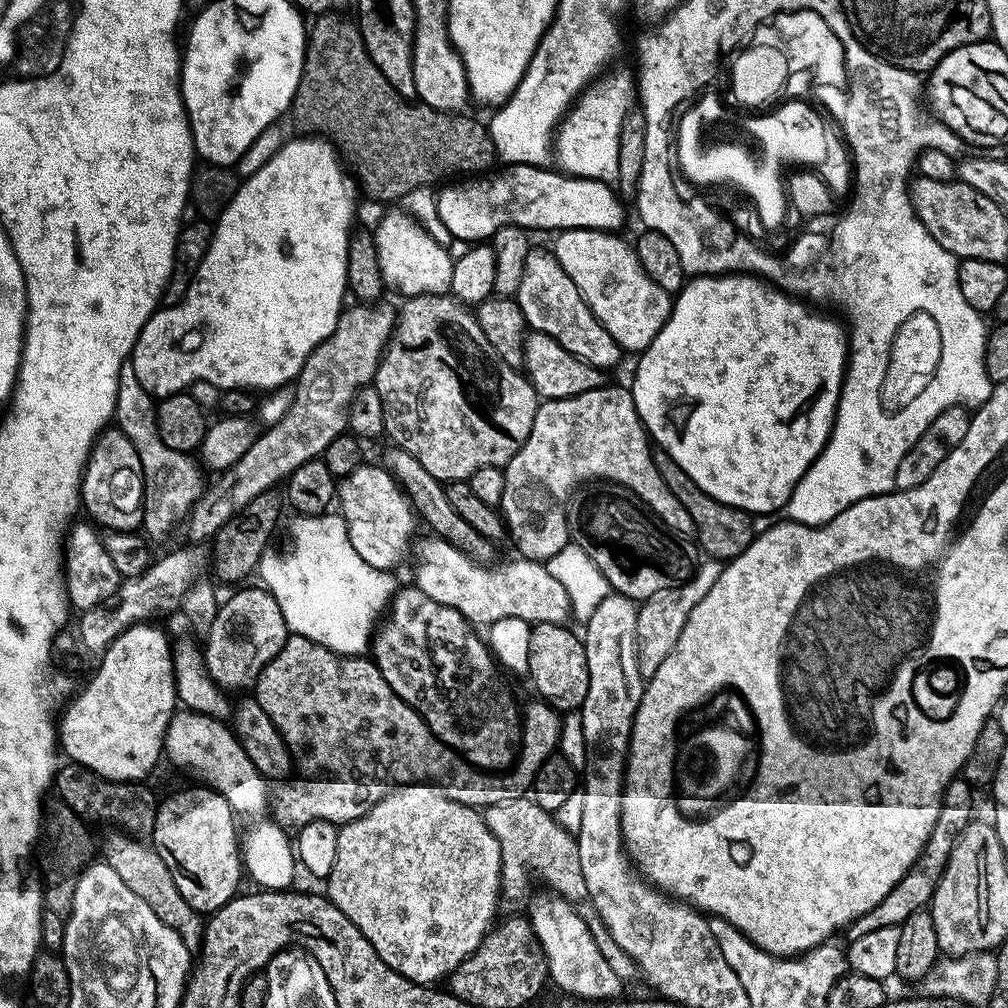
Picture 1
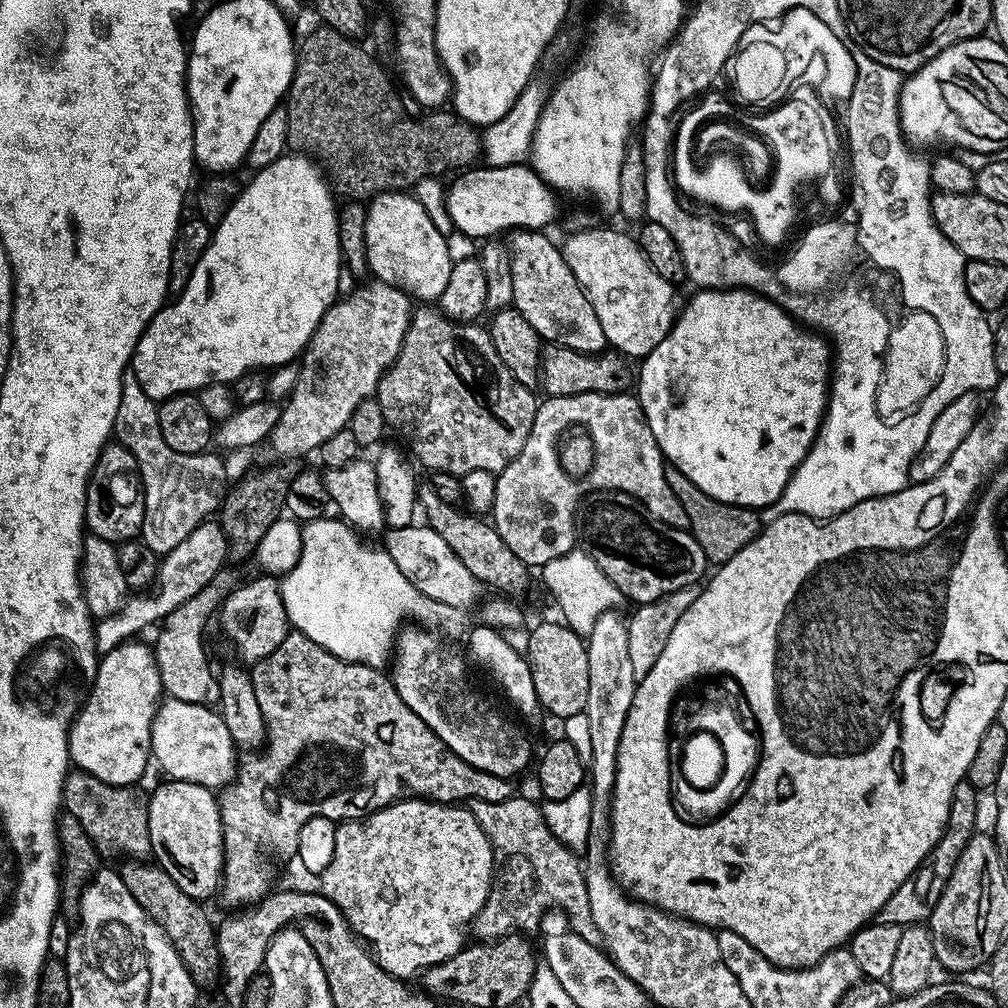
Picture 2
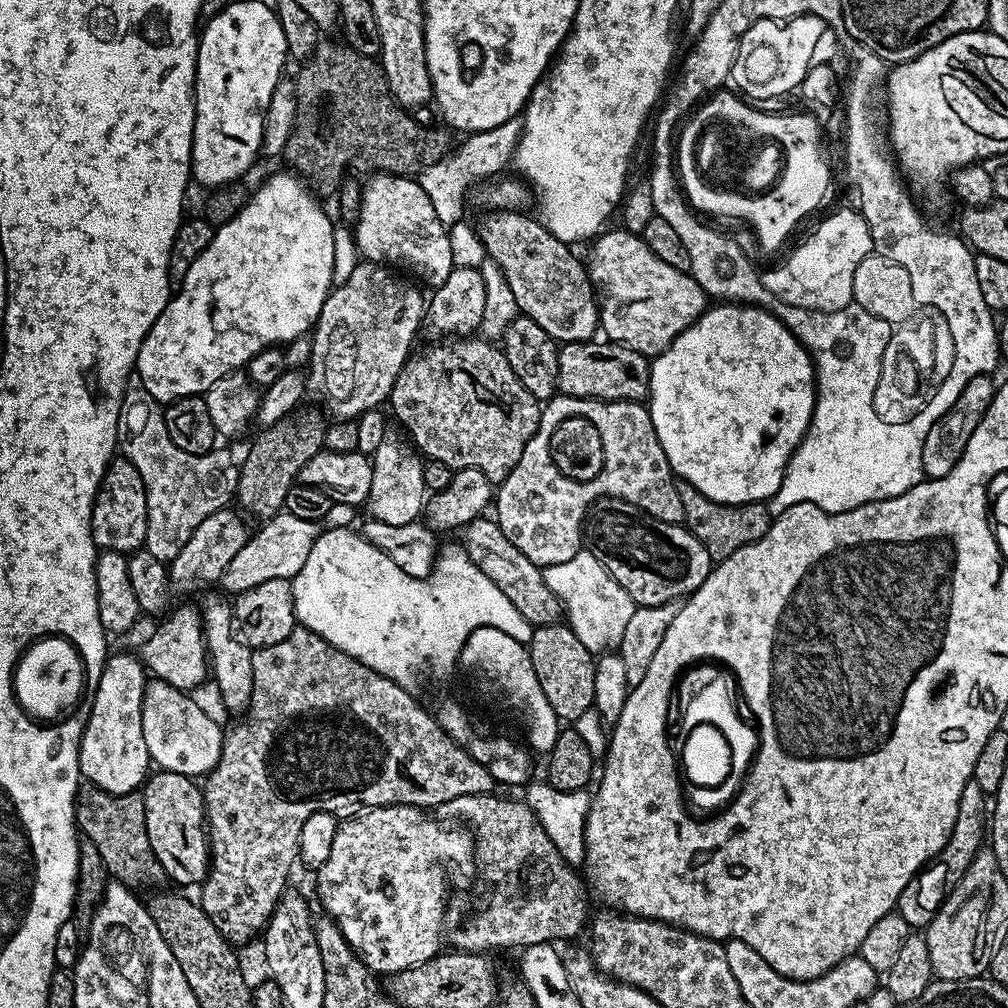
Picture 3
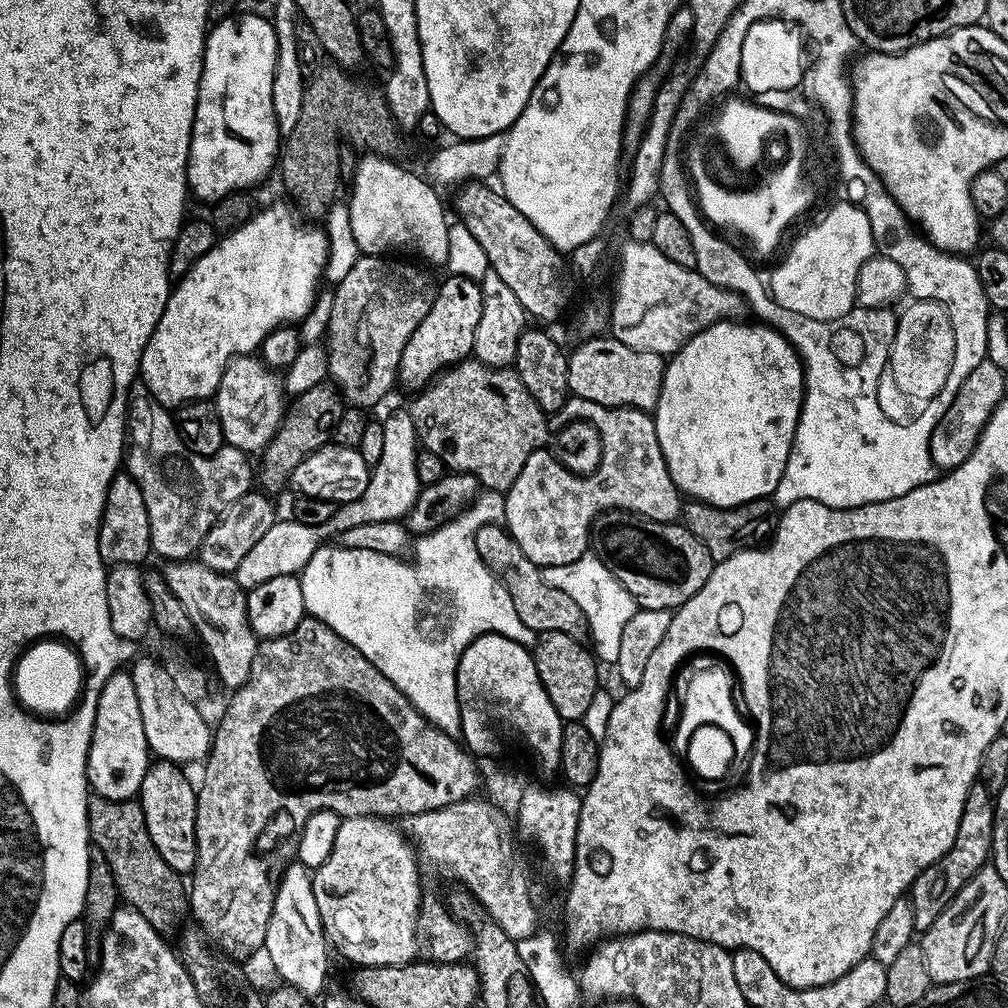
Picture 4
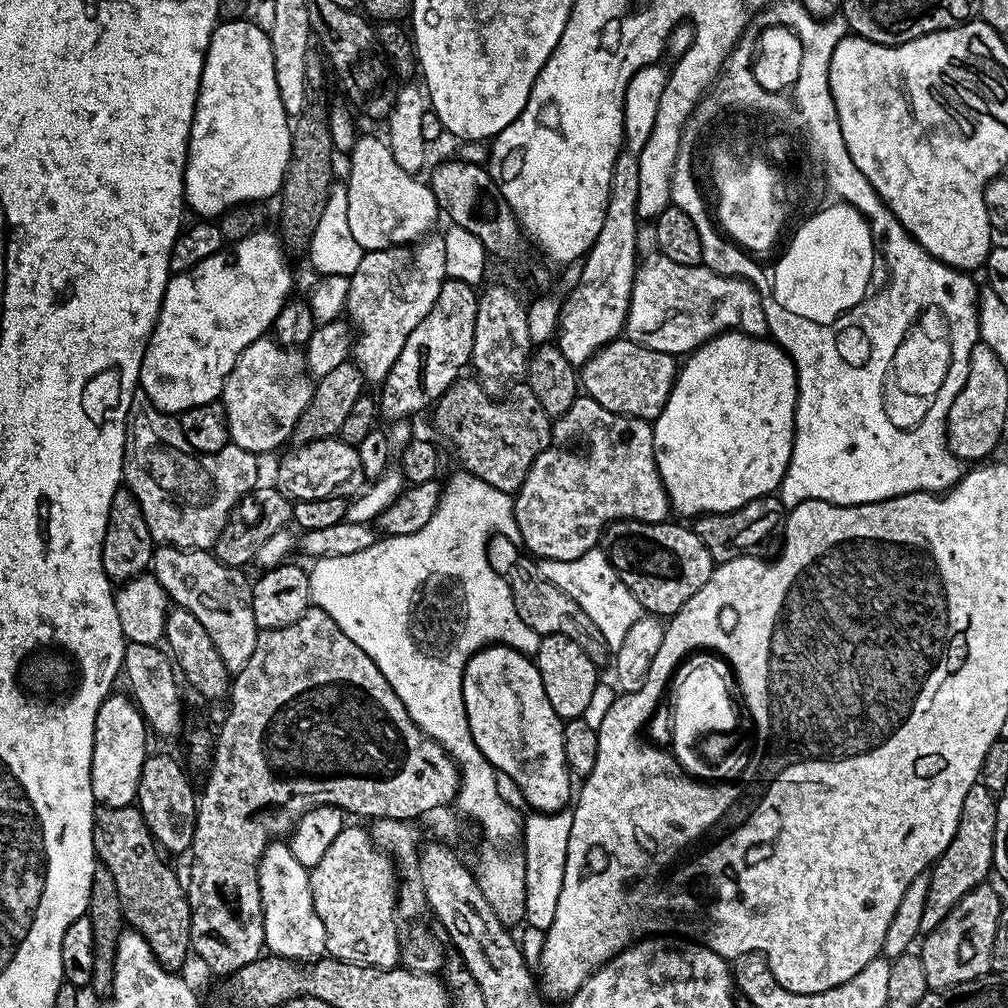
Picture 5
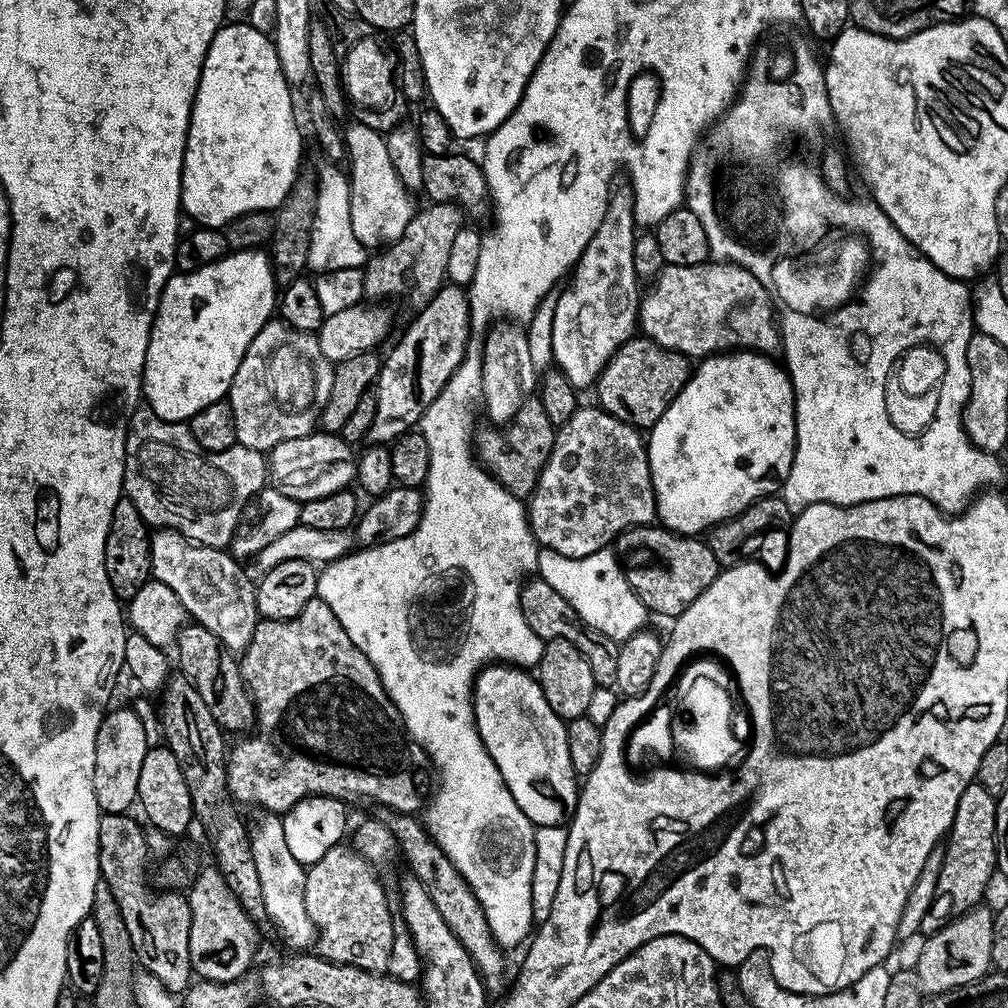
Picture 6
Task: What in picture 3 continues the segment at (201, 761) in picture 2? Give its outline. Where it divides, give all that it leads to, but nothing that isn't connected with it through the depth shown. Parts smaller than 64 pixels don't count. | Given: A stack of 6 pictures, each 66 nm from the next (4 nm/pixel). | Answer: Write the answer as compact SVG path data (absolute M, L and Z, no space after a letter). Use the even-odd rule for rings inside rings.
M149 679L143 694L142 736L149 759L159 769L200 778L220 761L225 731L192 697L166 681Z

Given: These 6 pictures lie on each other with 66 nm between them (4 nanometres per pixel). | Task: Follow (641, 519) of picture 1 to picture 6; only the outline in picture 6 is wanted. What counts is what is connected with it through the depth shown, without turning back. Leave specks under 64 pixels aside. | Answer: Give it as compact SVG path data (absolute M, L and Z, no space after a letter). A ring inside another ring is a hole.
M663 526L629 528L614 541L616 559L624 571L626 582L638 594L649 613L675 618L688 609L690 602L698 598L714 582L722 566L710 554L707 543L695 536L682 536L669 532Z

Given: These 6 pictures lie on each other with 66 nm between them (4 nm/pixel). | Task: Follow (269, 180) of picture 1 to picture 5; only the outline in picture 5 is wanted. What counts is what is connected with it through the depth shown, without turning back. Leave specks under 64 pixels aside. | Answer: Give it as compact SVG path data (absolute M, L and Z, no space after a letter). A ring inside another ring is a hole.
M261 230L250 234L246 238L235 241L231 246L225 247L218 254L214 254L210 258L206 258L206 262L198 262L198 266L194 266L188 272L177 272L171 277L164 291L164 301L160 307L160 313L156 319L156 325L152 331L152 337L148 340L148 345L144 351L144 357L140 363L140 383L143 395L147 396L148 403L153 404L159 412L165 414L179 414L190 410L194 406L202 406L203 404L215 404L221 399L224 391L224 383L230 374L230 370L234 370L236 360L242 354L242 350L246 350L246 346L250 346L254 341L261 339L265 335L264 332L275 325L278 314L282 310L282 306L287 304L292 292L292 272L288 269L288 260L284 257L285 249L282 247L282 241L275 231Z

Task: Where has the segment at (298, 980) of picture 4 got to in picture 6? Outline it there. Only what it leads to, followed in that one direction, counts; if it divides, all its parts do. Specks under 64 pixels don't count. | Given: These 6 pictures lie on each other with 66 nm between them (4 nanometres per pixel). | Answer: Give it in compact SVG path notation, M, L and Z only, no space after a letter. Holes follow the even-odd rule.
M276 814L261 815L256 829L250 832L252 842L252 861L258 870L258 882L262 882L262 900L266 906L270 924L280 931L280 936L292 950L308 950L317 943L318 933L310 914L306 914L306 868L290 854L286 846L286 830L283 819Z

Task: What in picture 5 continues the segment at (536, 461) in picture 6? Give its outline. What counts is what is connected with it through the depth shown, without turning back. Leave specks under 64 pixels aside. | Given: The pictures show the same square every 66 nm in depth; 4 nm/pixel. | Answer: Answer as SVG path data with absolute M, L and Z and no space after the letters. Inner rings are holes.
M471 379L457 380L436 401L436 428L448 436L463 471L482 478L482 482L490 482L498 490L514 494L522 486L530 466L534 466L534 458L553 443L552 420L527 383L517 383L505 400L491 400L484 393L485 385L479 379Z

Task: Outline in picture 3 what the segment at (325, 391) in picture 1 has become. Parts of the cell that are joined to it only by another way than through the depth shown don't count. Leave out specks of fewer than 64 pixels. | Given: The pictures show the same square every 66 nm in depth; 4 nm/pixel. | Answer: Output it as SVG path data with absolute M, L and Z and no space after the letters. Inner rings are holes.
M356 263L354 274L328 293L311 331L313 352L306 365L307 391L313 392L324 403L325 410L341 420L351 420L366 410L380 408L383 400L385 403L391 397L394 382L413 351L416 331L426 320L426 296L414 285L404 280L391 280L388 276L378 277L376 288L372 288L372 270L371 263Z

